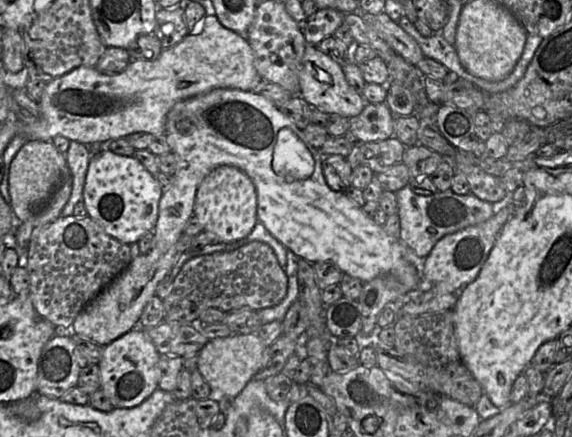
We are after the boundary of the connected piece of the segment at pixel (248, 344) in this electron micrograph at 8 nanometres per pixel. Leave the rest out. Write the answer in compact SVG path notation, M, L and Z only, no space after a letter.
M233 334L209 340L197 355L197 370L211 389L209 398L217 402L233 400L259 370L266 348L257 334Z

